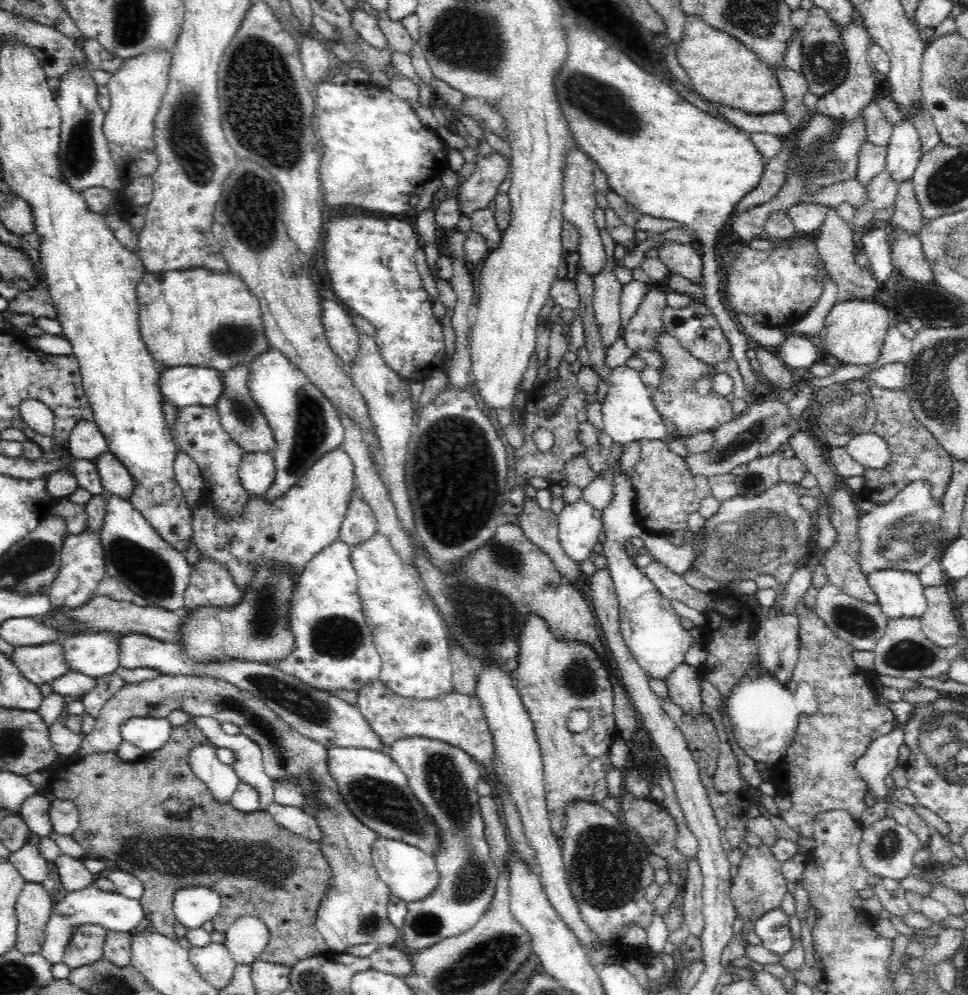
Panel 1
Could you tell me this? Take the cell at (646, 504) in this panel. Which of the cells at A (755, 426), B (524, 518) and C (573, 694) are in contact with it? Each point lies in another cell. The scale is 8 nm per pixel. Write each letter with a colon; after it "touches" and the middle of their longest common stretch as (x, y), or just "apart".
A: touches (692, 471)
B: apart
C: apart

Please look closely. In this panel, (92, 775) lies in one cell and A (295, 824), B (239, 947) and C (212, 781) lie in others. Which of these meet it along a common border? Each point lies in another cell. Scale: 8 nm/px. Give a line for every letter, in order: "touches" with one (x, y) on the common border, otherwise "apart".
A: touches (289, 829)
B: touches (259, 919)
C: touches (199, 779)

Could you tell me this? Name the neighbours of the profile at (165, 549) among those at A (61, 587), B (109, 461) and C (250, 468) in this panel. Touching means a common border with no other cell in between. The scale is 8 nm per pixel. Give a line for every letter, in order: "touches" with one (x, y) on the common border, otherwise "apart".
A: touches (103, 550)
B: touches (118, 496)
C: apart

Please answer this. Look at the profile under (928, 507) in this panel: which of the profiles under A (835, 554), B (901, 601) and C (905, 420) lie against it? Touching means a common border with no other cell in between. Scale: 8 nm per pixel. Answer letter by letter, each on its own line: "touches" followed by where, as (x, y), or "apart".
A: touches (860, 546)
B: touches (895, 569)
C: touches (907, 485)

